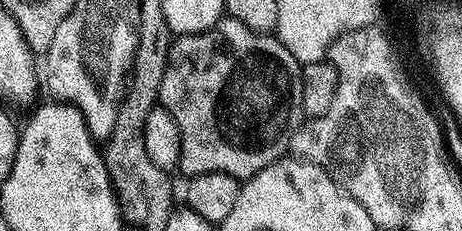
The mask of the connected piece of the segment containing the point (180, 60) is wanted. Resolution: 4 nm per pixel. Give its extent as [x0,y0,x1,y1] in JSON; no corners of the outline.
[158,17,302,181]

